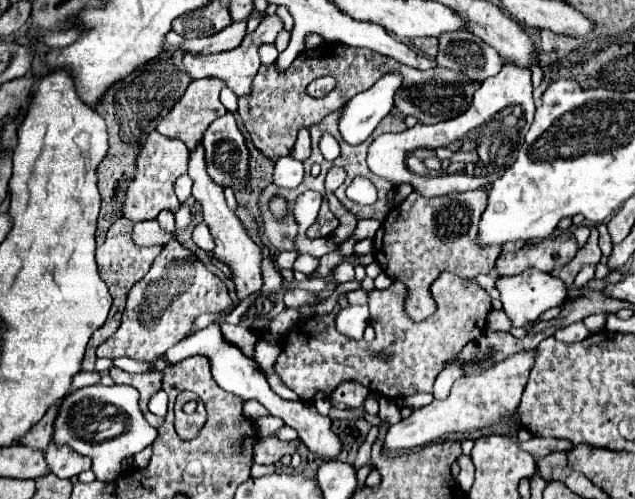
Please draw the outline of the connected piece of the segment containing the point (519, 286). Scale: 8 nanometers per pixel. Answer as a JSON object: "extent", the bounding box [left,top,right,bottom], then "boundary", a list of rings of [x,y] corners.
{"extent":[498,268,568,328],"boundary":[[[534,268],[526,270],[524,274],[518,274],[518,276],[504,276],[498,282],[498,288],[500,288],[502,310],[506,312],[506,316],[510,318],[514,328],[522,328],[530,322],[536,322],[538,316],[548,308],[562,306],[562,302],[568,294],[568,288],[560,278],[554,278],[552,274],[544,274]]]}

